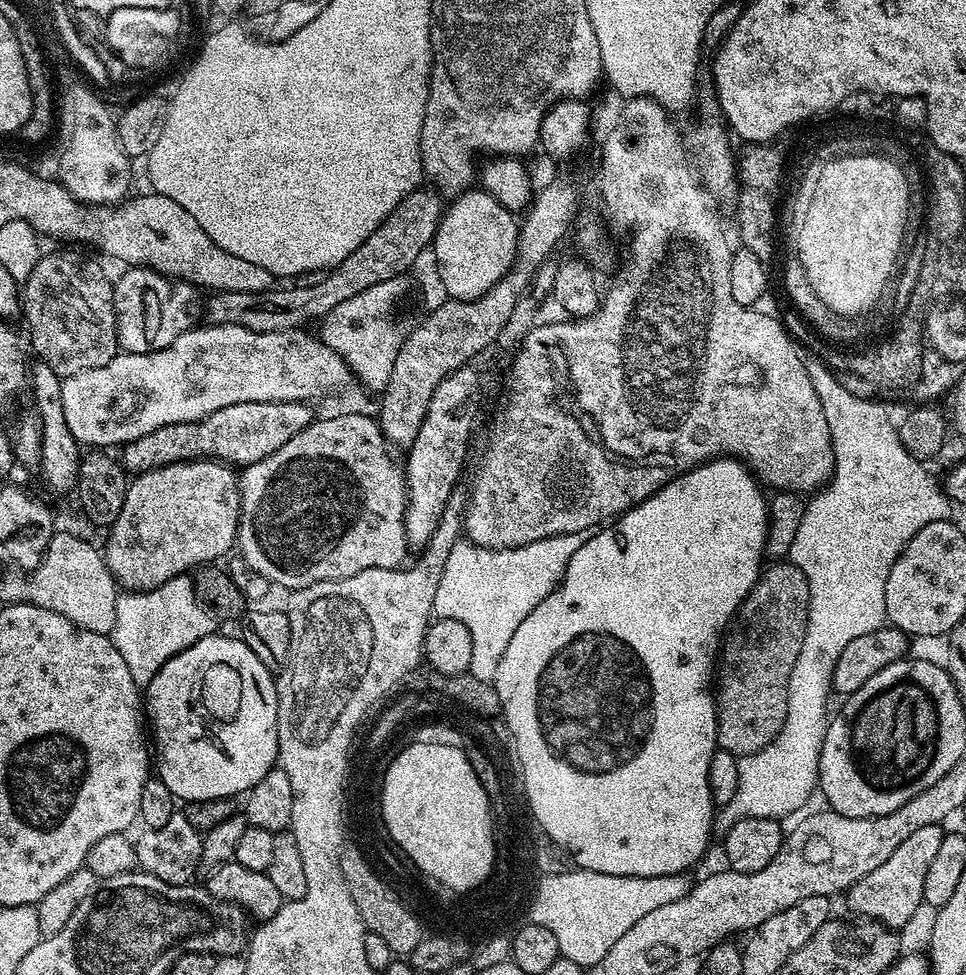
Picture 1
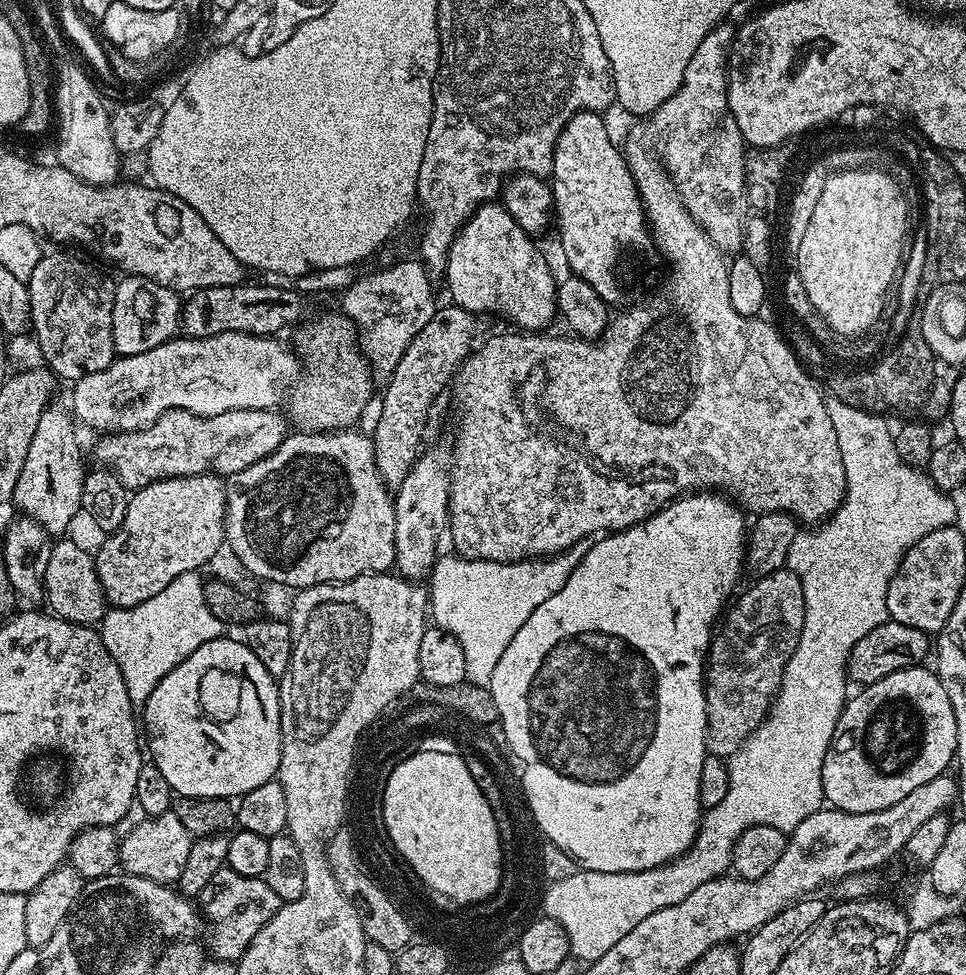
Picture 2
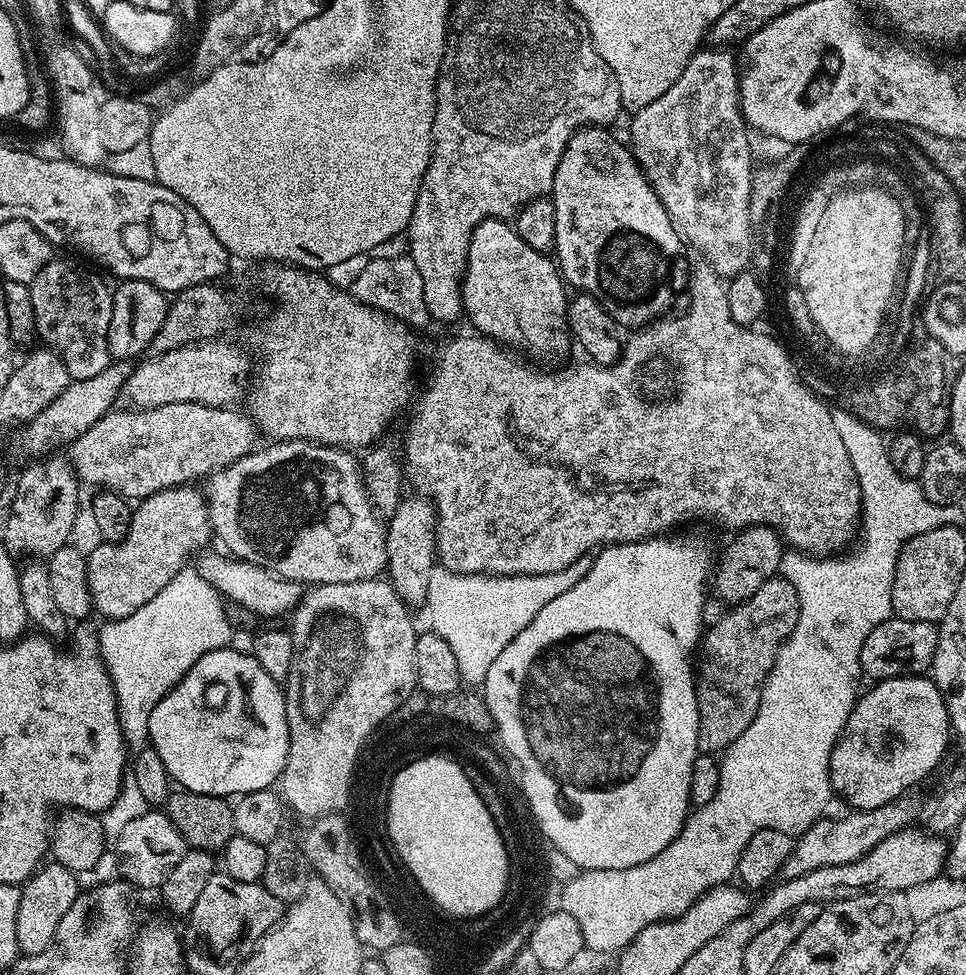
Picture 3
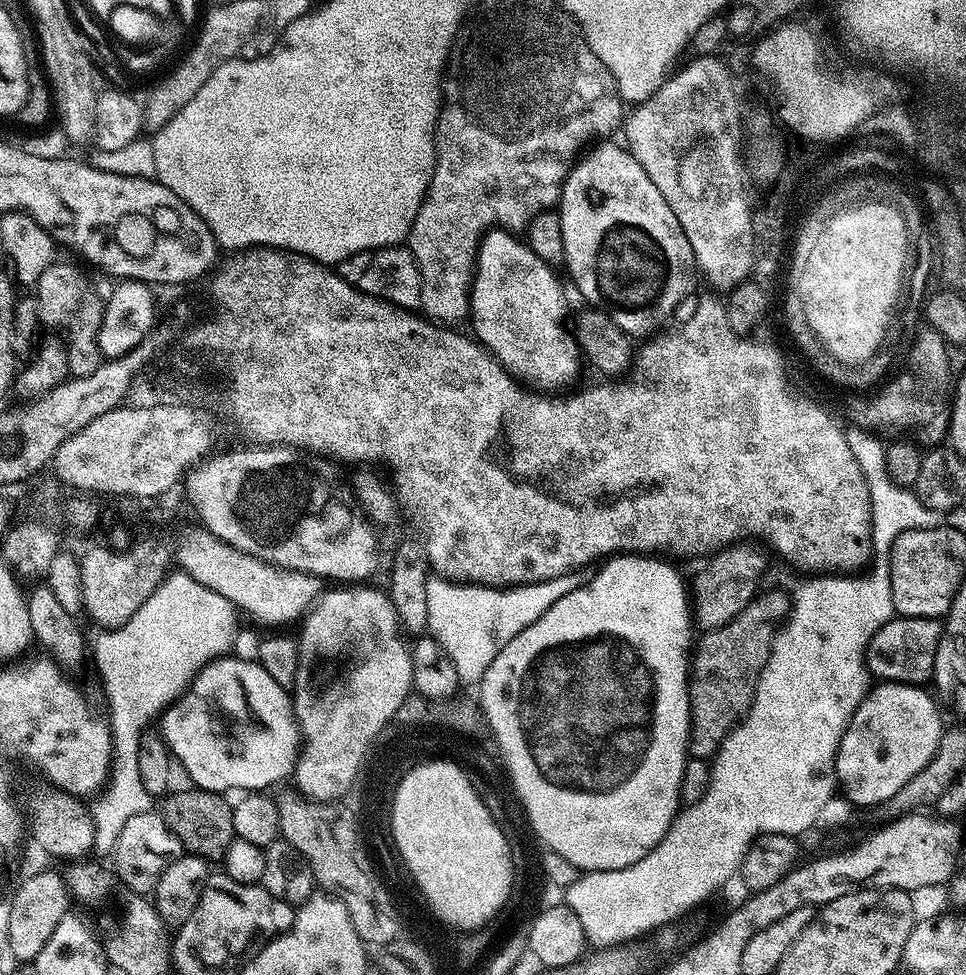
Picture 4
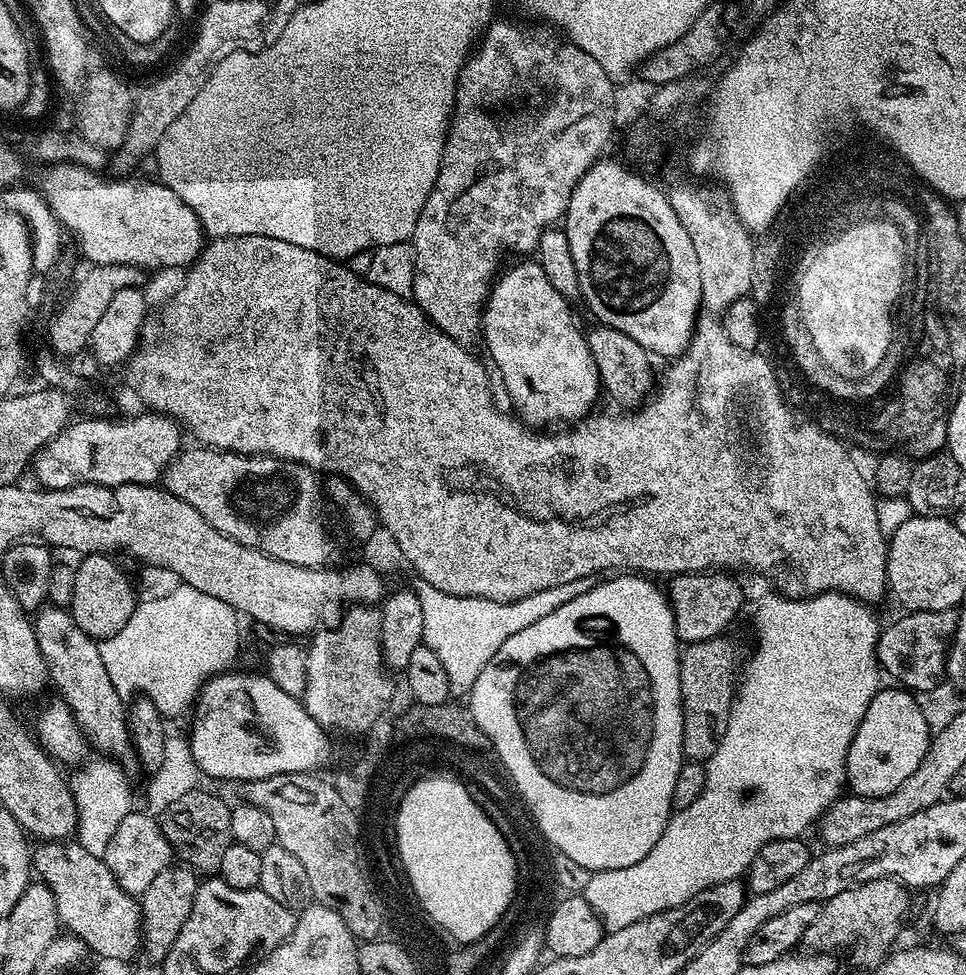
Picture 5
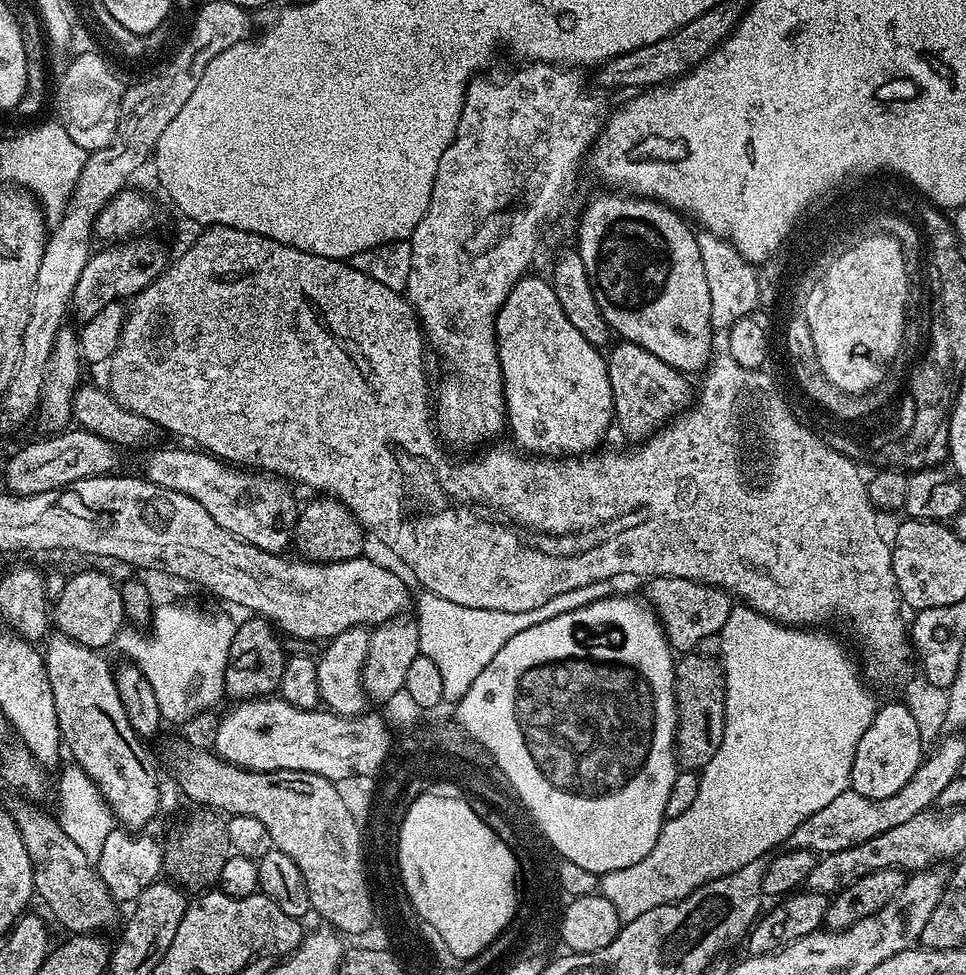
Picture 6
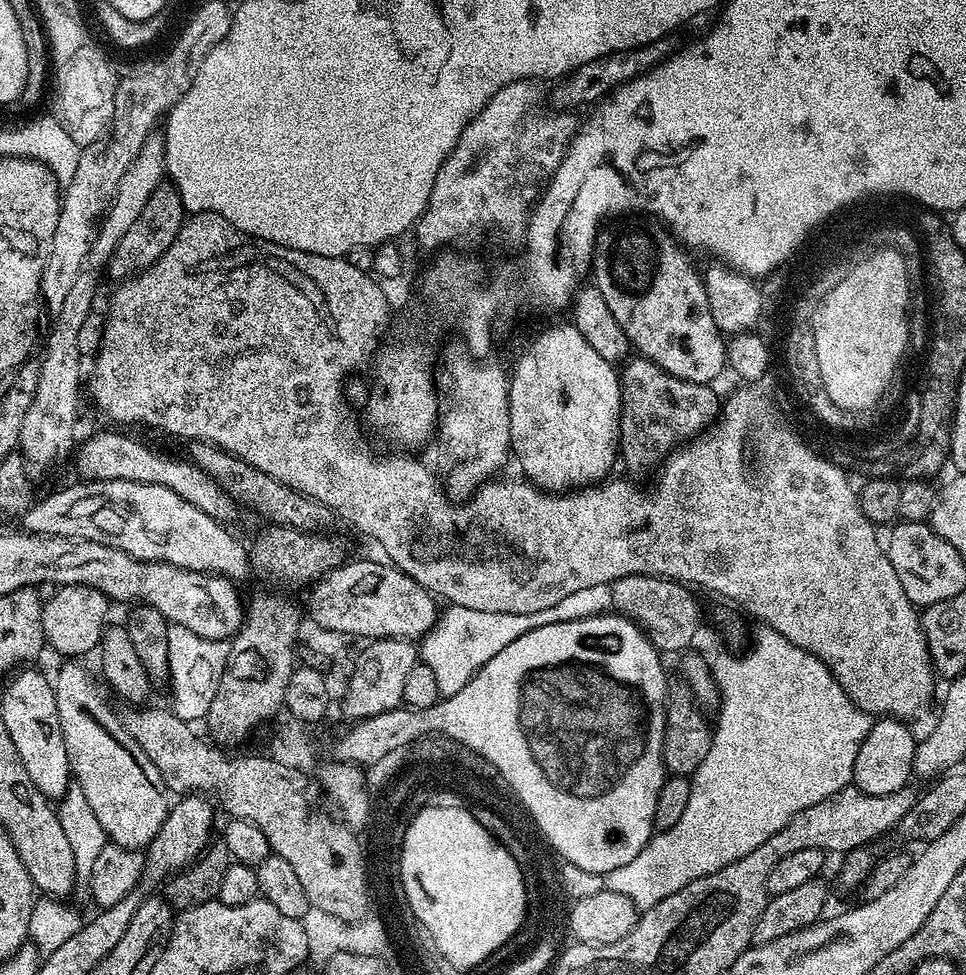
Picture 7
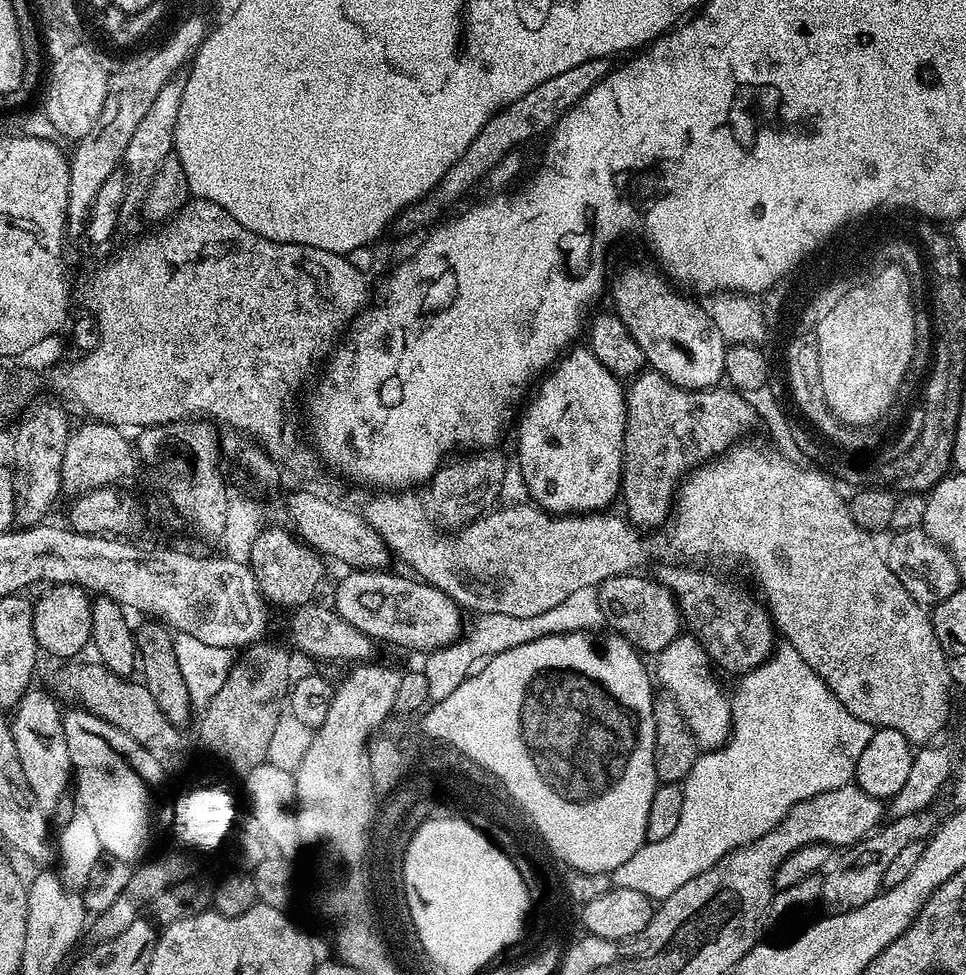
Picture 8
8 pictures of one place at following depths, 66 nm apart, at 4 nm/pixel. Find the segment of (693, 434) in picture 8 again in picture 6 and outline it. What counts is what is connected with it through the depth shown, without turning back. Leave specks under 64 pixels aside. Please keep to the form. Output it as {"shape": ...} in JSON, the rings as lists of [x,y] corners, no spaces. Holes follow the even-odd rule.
{"shape":[[[627,342],[614,344],[606,352],[614,424],[628,442],[643,442],[693,403],[694,388],[688,385],[685,373],[662,362],[662,358],[654,358],[650,350]]]}

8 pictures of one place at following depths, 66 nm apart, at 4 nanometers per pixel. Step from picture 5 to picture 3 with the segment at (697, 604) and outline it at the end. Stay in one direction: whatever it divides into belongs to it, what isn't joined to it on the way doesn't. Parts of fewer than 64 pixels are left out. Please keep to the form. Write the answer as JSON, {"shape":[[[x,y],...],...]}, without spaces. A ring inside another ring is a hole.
{"shape":[[[753,524],[751,528],[741,528],[735,533],[736,536],[729,542],[724,550],[724,557],[717,559],[714,571],[710,576],[710,592],[717,596],[724,606],[735,606],[741,604],[762,582],[777,575],[780,563],[786,551],[786,545],[780,539],[780,533],[770,526]]]}

